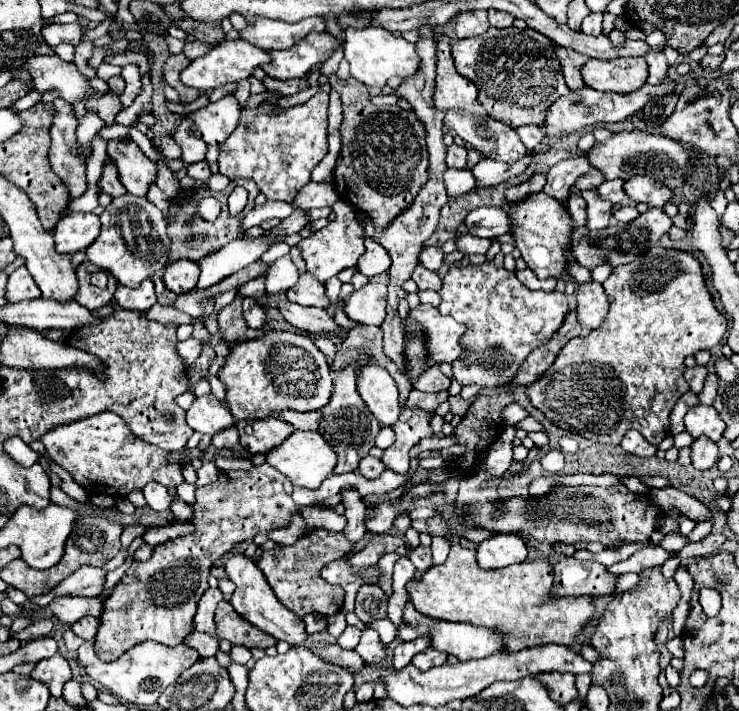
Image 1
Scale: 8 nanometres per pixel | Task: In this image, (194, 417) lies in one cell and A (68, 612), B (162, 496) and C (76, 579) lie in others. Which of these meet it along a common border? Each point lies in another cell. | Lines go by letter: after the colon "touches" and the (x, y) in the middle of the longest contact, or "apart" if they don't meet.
A: apart
B: apart
C: apart

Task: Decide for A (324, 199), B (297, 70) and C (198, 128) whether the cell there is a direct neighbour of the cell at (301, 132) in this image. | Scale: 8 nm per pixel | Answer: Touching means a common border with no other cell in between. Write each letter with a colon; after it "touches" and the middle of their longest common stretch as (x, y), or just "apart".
A: touches (299, 190)
B: apart
C: touches (234, 129)

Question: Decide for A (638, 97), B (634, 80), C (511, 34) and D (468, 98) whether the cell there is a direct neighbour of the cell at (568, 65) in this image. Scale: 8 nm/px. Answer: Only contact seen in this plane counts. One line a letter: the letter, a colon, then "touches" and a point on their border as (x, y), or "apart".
A: touches (577, 89)
B: touches (581, 74)
C: touches (561, 68)
D: apart

